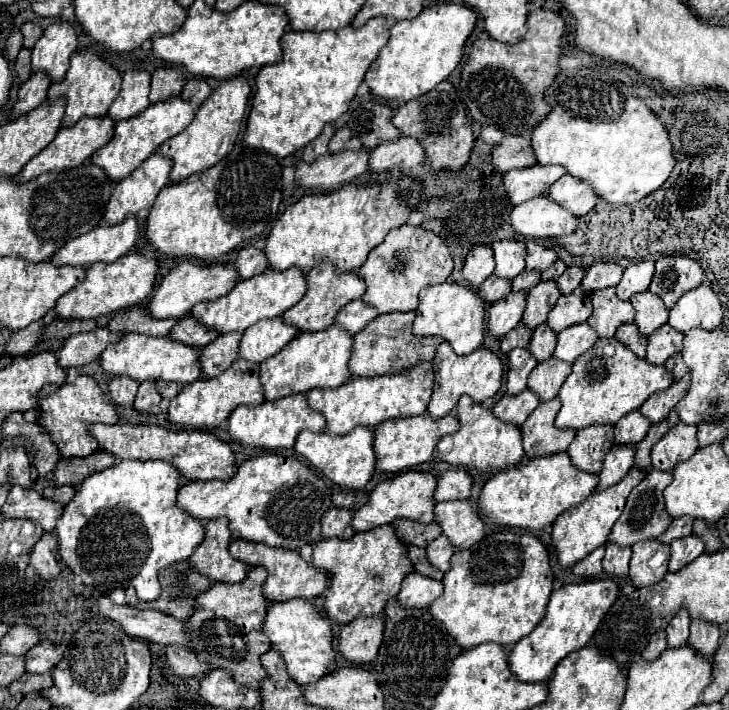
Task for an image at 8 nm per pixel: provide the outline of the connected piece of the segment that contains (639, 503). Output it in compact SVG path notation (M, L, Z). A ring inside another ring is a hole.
M650 470L644 476L644 480L630 492L620 518L612 526L612 530L608 534L608 540L606 540L608 544L632 546L632 544L636 544L640 540L654 540L654 538L658 538L670 526L672 520L666 514L664 502L662 502L662 492L670 484L670 478L672 478L670 472L658 472L658 470Z

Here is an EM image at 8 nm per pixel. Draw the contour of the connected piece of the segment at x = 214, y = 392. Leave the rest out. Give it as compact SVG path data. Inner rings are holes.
M234 360L228 370L214 378L200 378L196 382L186 384L176 398L170 400L168 418L172 424L192 430L212 430L226 422L230 412L236 406L258 406L262 404L262 386L258 378L258 364L246 360Z

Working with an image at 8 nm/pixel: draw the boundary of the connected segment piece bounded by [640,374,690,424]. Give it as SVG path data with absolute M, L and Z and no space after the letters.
M686 374L684 378L680 378L678 382L674 382L670 388L658 392L658 394L652 394L646 404L640 406L640 412L644 418L648 418L652 424L658 424L662 422L668 412L676 406L676 402L680 402L682 396L686 396L686 390L690 386L690 376Z

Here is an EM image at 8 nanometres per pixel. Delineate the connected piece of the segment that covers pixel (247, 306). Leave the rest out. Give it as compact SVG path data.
M288 268L288 270L266 270L258 276L252 276L248 280L240 280L226 296L212 300L212 302L198 302L192 308L192 316L208 326L210 330L216 330L218 334L226 334L226 332L244 332L248 326L256 324L262 318L276 318L282 316L284 310L288 310L290 306L294 306L302 294L306 290L306 280L304 280L304 272L298 272L296 268Z

